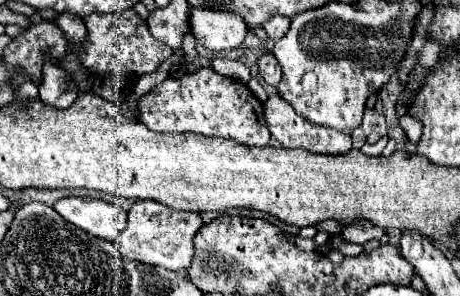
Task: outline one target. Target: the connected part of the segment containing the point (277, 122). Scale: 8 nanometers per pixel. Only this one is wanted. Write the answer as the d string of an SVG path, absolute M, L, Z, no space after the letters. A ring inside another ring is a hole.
M279 95L277 97L269 97L269 101L265 103L265 119L267 119L267 127L271 131L271 135L287 149L295 149L295 147L301 147L301 149L307 149L311 153L325 153L325 155L337 155L337 153L347 153L351 149L351 135L347 133L341 133L341 131L335 131L331 127L323 127L323 125L315 125L307 119L303 119L301 115L297 115L293 111L293 107L281 99Z

